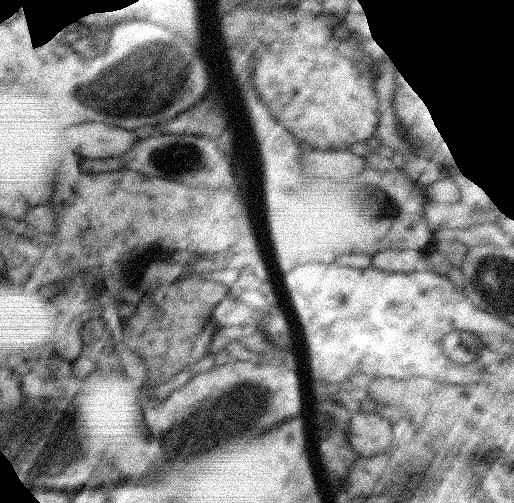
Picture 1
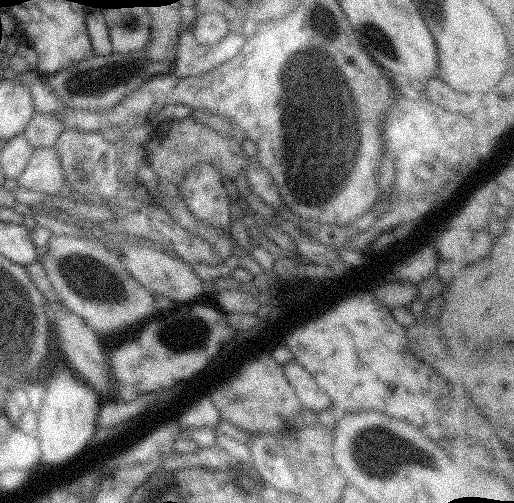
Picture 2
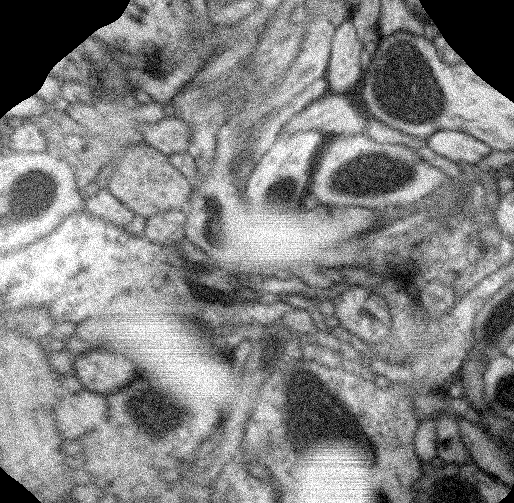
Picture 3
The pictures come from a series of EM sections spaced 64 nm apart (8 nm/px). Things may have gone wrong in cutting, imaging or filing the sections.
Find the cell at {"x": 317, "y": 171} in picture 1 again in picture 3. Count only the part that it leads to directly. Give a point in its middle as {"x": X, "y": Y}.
{"x": 170, "y": 137}

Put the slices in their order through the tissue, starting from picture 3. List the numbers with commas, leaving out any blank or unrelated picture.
3, 2, 1

